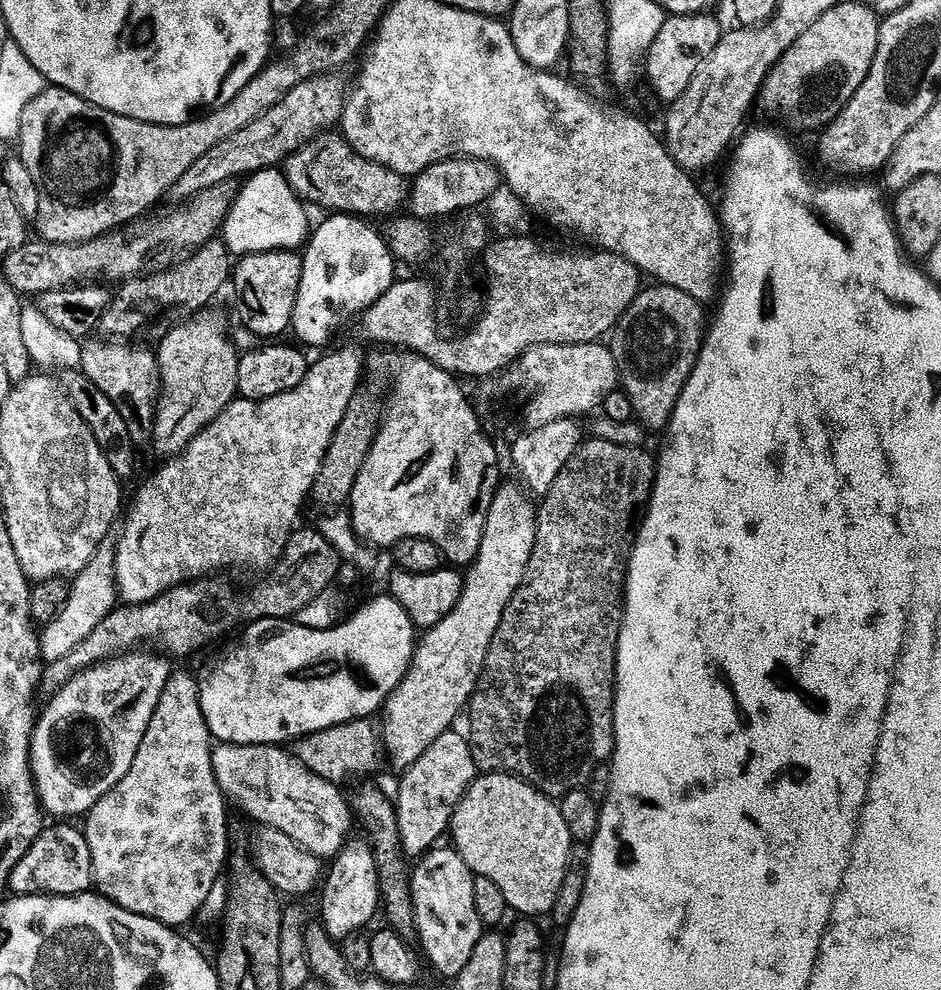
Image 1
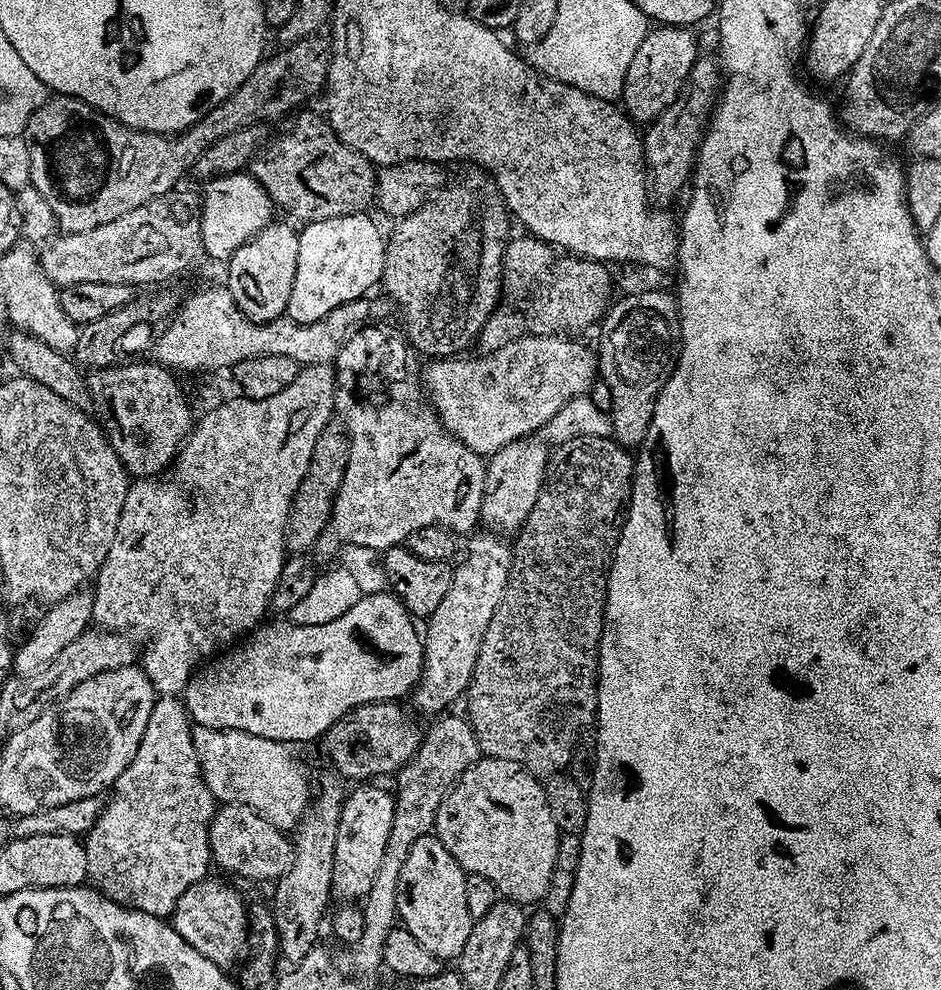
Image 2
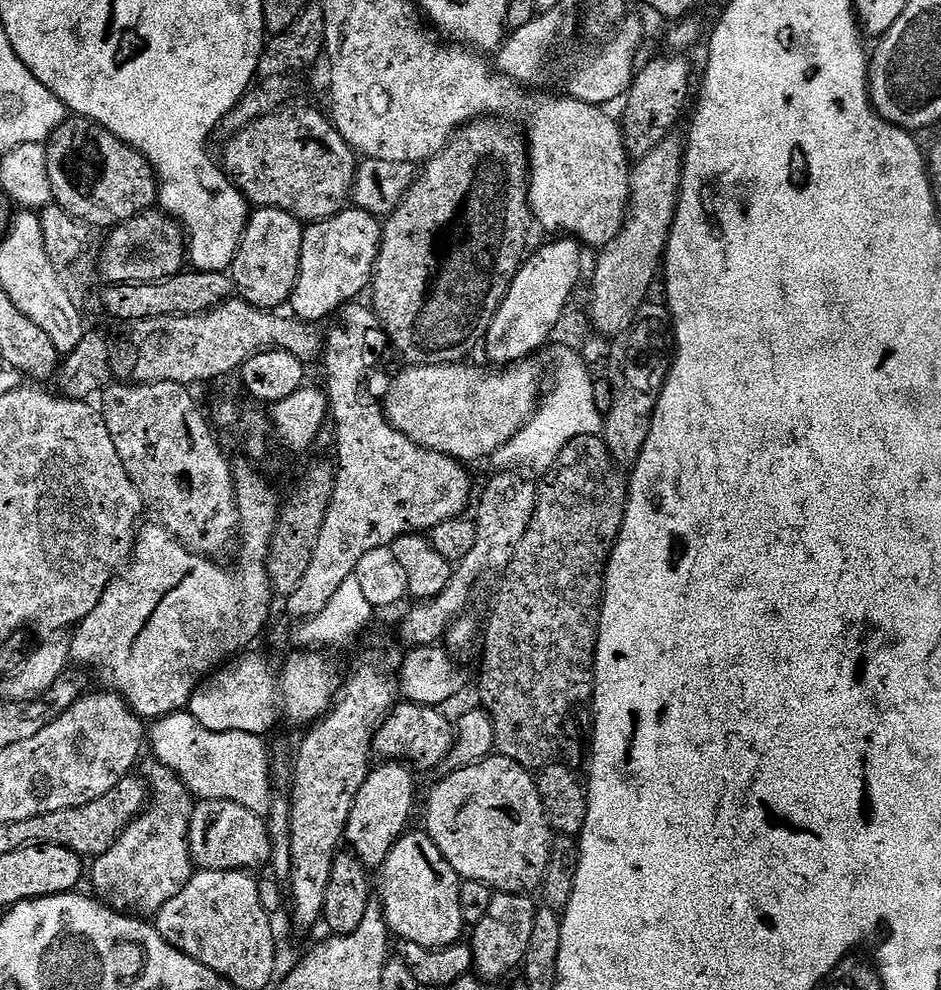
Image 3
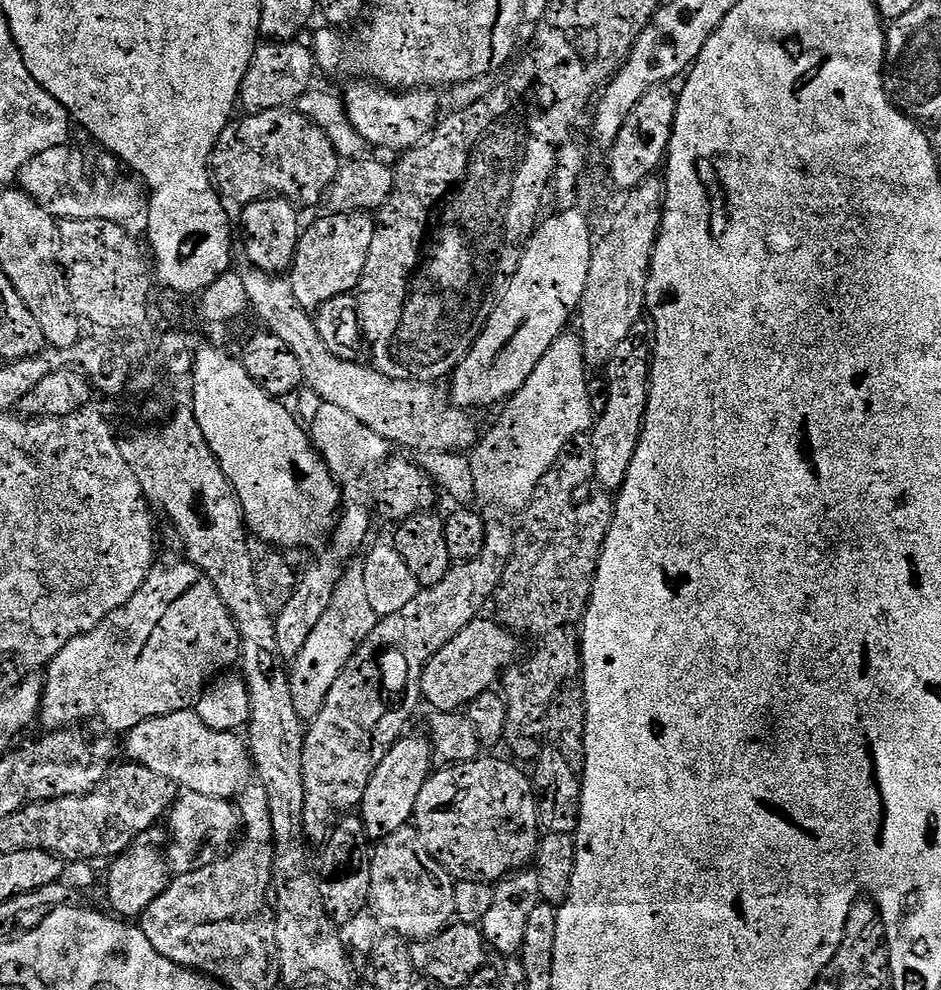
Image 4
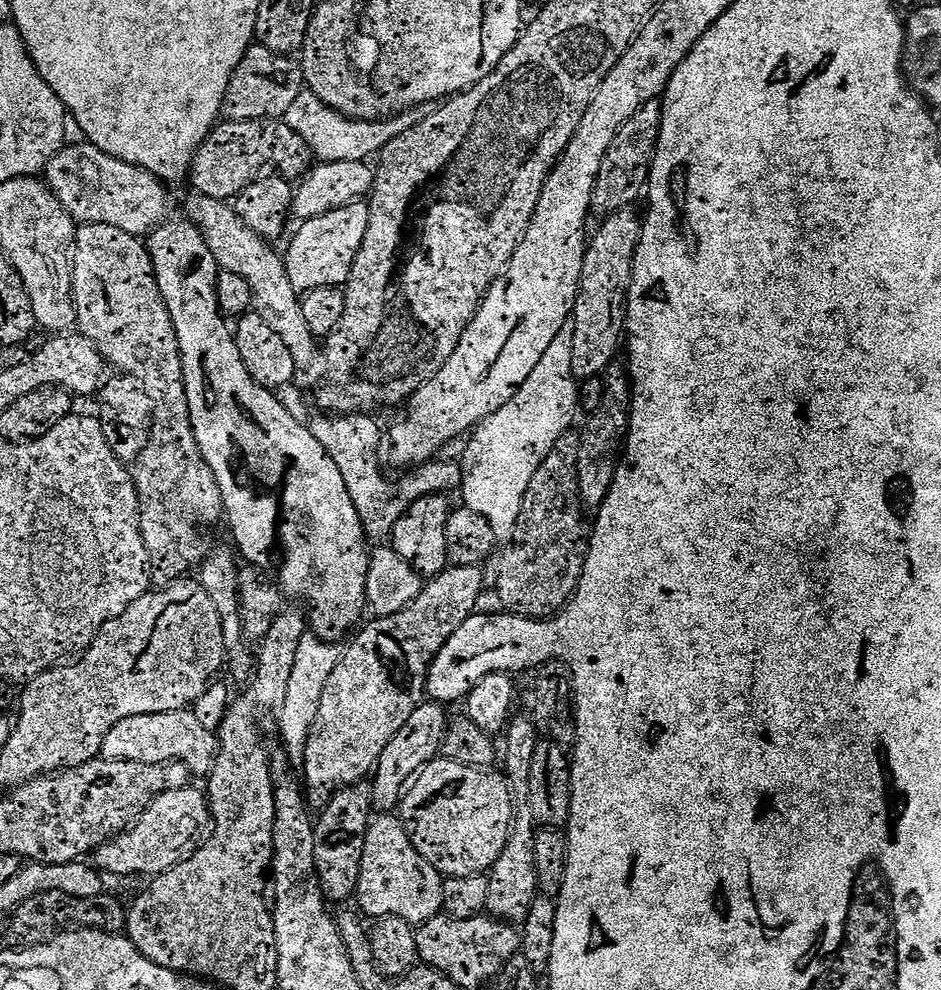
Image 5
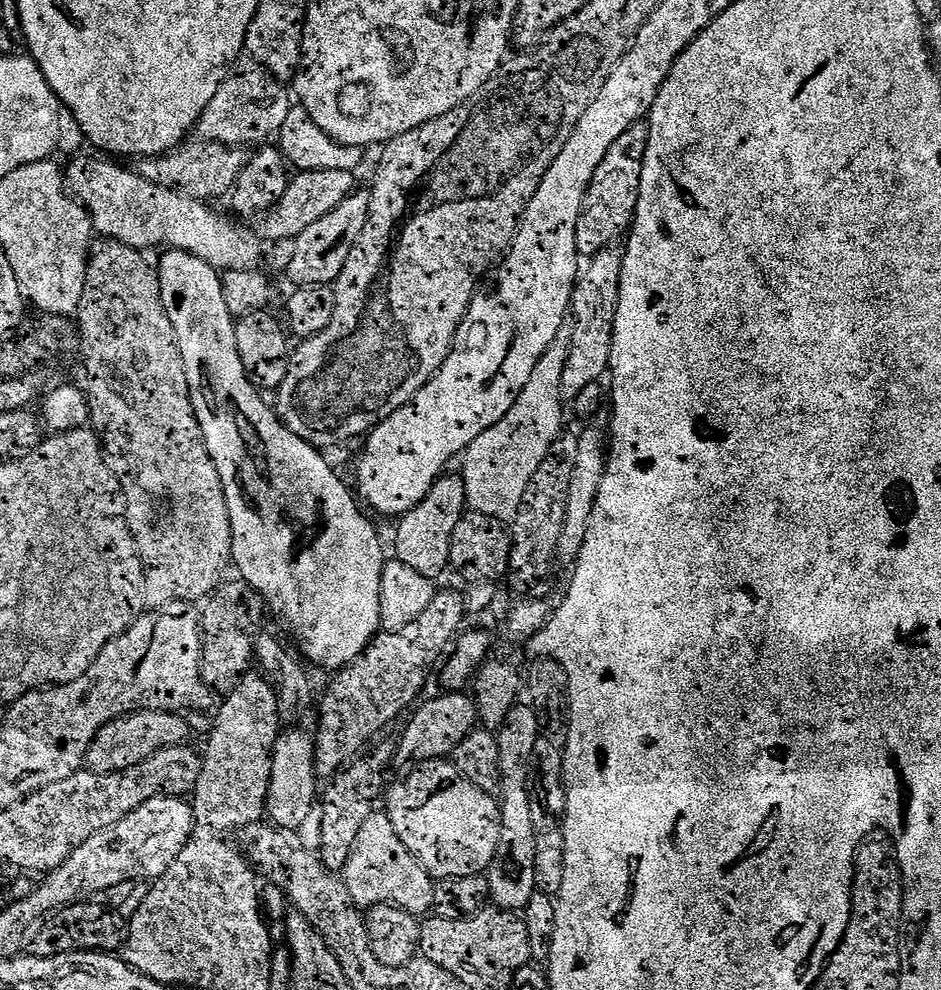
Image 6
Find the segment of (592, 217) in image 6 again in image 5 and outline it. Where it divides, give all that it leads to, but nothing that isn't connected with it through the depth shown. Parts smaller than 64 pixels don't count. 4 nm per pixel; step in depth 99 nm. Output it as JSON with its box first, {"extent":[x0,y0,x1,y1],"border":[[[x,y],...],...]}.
{"extent":[592,99,664,218],"border":[[[659,99],[651,100],[650,102],[646,102],[646,106],[642,106],[638,111],[634,114],[634,118],[630,118],[626,123],[621,126],[619,132],[617,132],[616,137],[614,138],[614,142],[610,142],[610,150],[606,150],[606,158],[602,158],[602,170],[598,174],[598,178],[596,179],[596,185],[594,186],[594,190],[592,191],[592,207],[598,213],[601,212],[601,217],[607,218],[612,215],[614,212],[623,212],[625,210],[631,209],[633,207],[632,203],[635,202],[636,199],[643,197],[645,195],[646,189],[648,187],[648,175],[650,174],[650,170],[652,169],[652,163],[654,162],[654,154],[656,153],[656,147],[658,146],[658,138],[660,137],[660,127],[662,126],[662,114],[664,113],[661,101]]]}

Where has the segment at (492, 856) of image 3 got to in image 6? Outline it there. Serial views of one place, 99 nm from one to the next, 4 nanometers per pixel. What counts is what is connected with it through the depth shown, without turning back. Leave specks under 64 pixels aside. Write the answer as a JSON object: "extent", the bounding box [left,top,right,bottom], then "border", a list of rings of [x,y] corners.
{"extent":[386,762,500,880],"border":[[[432,762],[420,766],[413,776],[387,789],[386,811],[394,822],[396,836],[402,838],[406,850],[414,854],[427,872],[440,880],[452,876],[479,876],[487,873],[500,851],[500,805],[491,791],[471,782],[452,762]]]}

